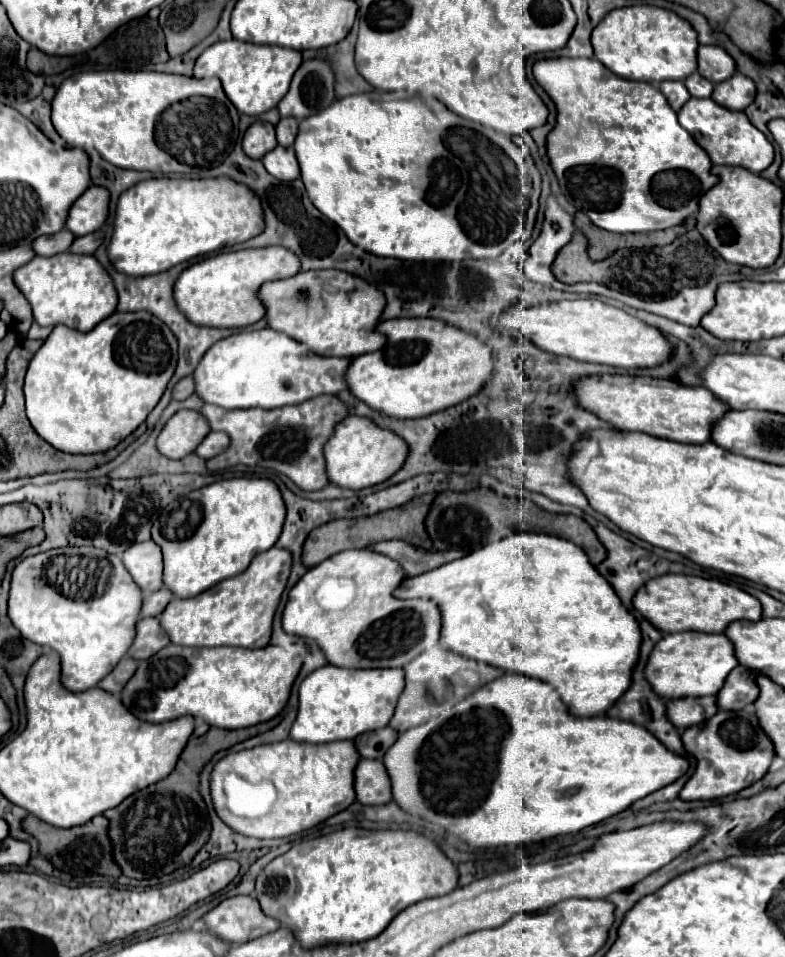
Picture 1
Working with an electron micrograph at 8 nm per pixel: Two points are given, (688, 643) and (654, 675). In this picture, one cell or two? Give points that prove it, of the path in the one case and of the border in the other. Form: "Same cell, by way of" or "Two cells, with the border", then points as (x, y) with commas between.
Same cell, by way of (659, 663), (650, 673)

